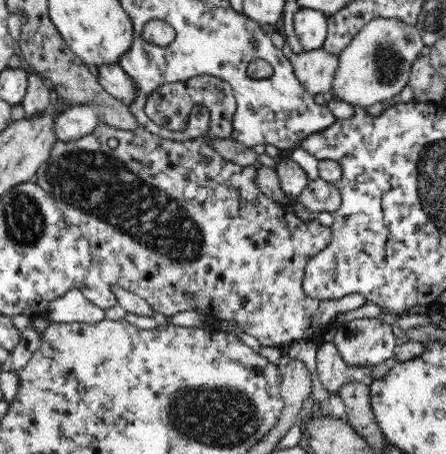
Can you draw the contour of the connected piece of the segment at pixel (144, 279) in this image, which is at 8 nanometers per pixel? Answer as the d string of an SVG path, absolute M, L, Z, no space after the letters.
M212 75L195 76L184 82L175 82L175 93L185 93L183 99L191 99L193 103L204 105L209 108L211 119L209 119L209 130L195 140L183 142L165 140L149 132L142 124L137 130L121 130L113 126L99 123L93 133L82 139L63 142L57 141L51 149L50 157L39 167L36 173L35 182L55 201L55 204L63 211L65 219L70 224L79 226L83 235L89 240L92 250L92 261L89 272L84 278L80 290L83 295L97 304L101 309L111 309L118 304L112 287L117 284L121 288L137 294L144 299L157 313L172 316L181 311L201 309L202 313L213 322L227 320L239 324L241 329L249 335L255 336L263 346L285 347L287 343L299 340L313 340L317 331L325 329L328 323L332 323L337 314L342 314L365 305L365 296L359 293L352 293L334 303L326 303L317 298L309 297L302 288L304 270L307 263L314 255L325 249L331 241L331 228L319 222L310 220L304 222L296 215L291 204L283 205L267 198L265 193L259 190L256 184L257 169L254 167L242 168L231 161L225 160L219 152L213 150L211 142L214 139L232 139L233 137L233 116L236 112L237 100L234 98L232 87L221 78Z

